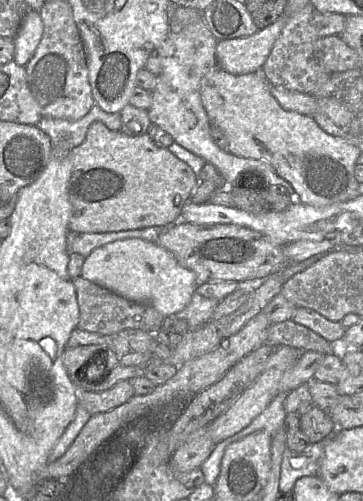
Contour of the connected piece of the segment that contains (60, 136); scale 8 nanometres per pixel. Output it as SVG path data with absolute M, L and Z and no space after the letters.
M96 104L77 121L43 117L37 126L50 137L57 151L71 151L83 143L88 128L96 121L112 131L120 131L122 126L120 113L105 112Z

